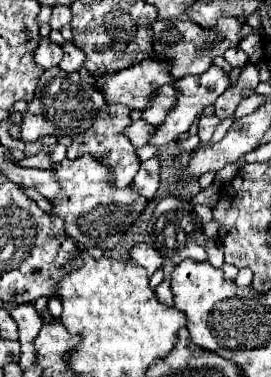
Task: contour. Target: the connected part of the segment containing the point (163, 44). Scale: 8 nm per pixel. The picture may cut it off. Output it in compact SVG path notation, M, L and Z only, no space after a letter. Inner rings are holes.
M175 18L175 20L155 20L153 32L155 32L155 50L151 58L171 60L173 62L171 74L175 80L179 80L187 74L203 74L211 66L215 56L223 56L225 50L237 48L239 40L247 38L255 30L249 24L239 24L237 18L219 18L217 26L213 28L201 28L191 20Z

